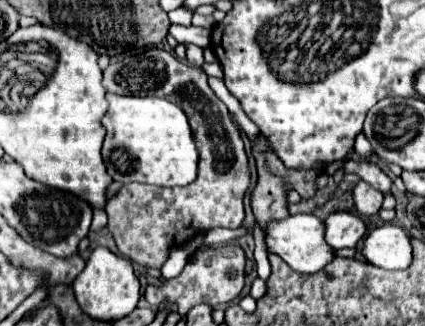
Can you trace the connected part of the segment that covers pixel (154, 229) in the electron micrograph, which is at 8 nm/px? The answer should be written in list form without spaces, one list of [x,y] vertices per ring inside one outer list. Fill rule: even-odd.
[[[150,47],[148,59],[146,55],[126,55],[112,61],[104,69],[102,83],[108,93],[140,97],[154,95],[180,105],[190,121],[192,137],[200,153],[198,177],[194,183],[178,189],[130,183],[106,203],[108,229],[112,231],[118,251],[144,267],[160,269],[174,247],[192,241],[196,235],[208,233],[216,227],[240,227],[246,217],[244,195],[250,187],[248,157],[240,131],[228,119],[226,105],[208,87],[206,73],[200,67],[178,61],[164,49]]]

